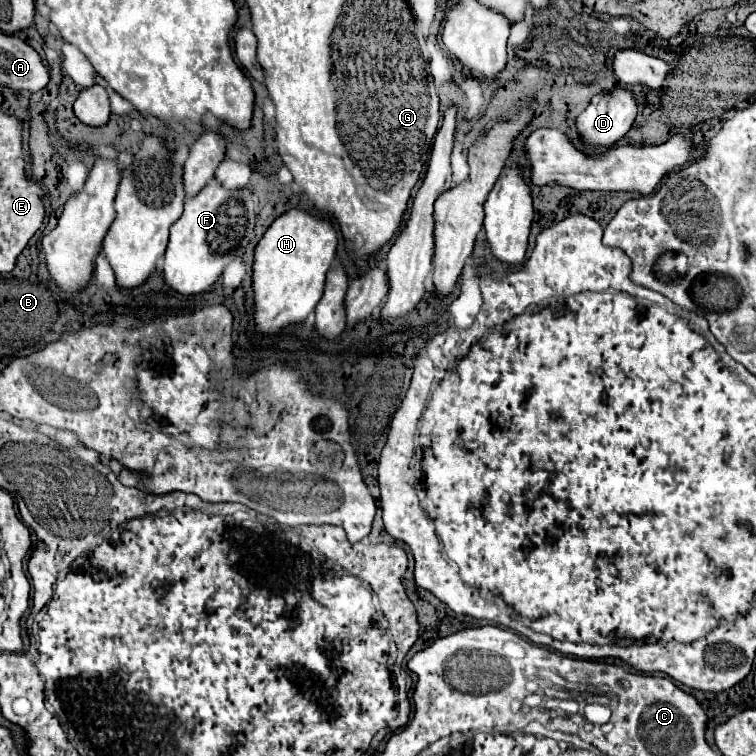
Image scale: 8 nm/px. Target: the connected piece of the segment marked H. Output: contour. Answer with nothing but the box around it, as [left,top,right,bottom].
[253,208,337,334]

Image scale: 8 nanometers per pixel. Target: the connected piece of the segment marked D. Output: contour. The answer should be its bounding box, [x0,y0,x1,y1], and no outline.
[577,86,637,148]

